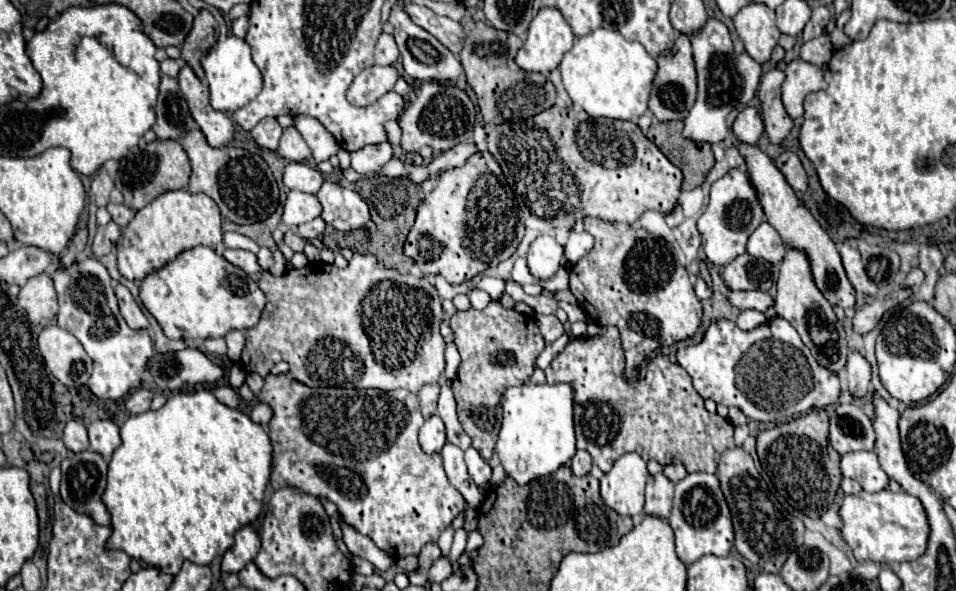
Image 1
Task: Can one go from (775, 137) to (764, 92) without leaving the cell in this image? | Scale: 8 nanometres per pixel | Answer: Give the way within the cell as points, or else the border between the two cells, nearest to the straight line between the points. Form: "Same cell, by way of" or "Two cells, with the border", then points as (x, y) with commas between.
Same cell, by way of (780, 131)

